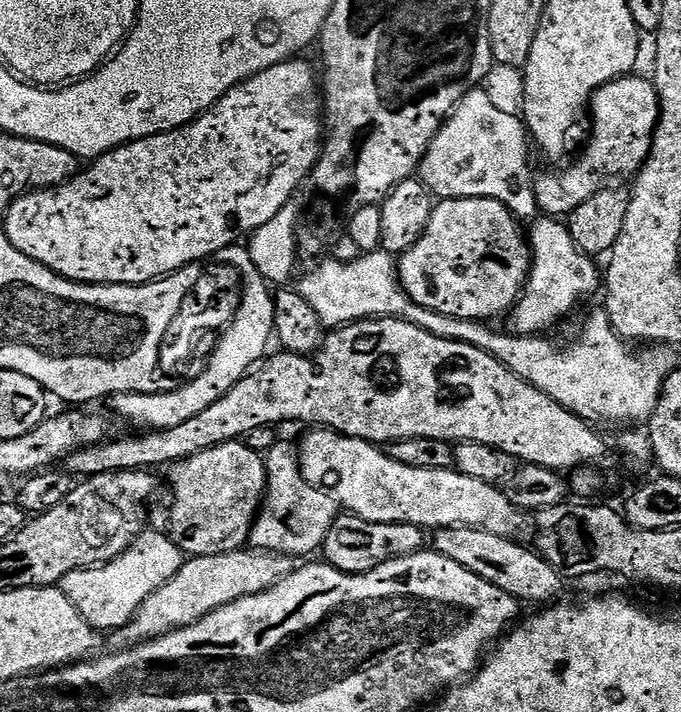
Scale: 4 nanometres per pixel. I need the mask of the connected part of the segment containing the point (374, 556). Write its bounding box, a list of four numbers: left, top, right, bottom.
[322,514,425,574]

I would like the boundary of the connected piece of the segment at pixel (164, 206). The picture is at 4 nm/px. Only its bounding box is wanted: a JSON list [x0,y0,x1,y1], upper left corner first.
[2,58,322,284]

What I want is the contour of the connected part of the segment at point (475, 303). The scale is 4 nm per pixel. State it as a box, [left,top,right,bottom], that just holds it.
[398,197,532,322]

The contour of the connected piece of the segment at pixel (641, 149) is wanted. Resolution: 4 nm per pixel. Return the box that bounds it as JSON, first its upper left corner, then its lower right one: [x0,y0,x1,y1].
[535,74,660,218]

